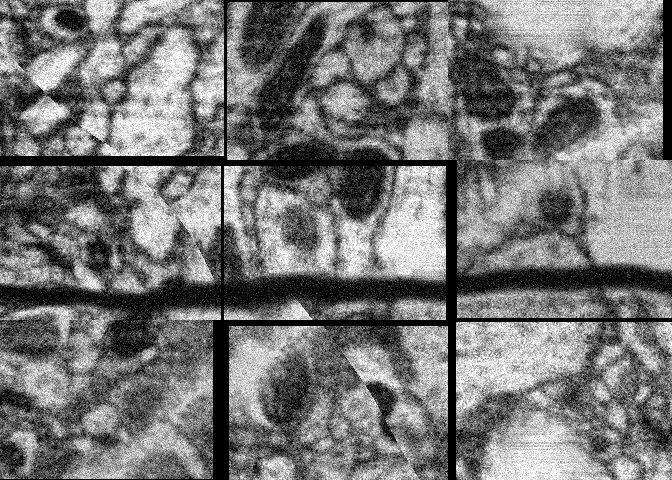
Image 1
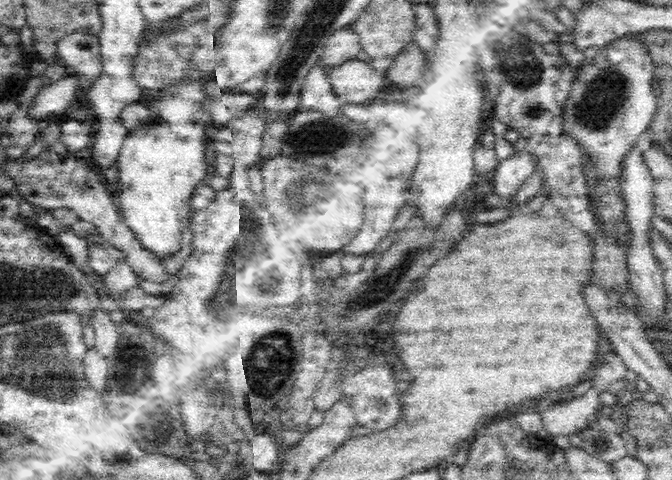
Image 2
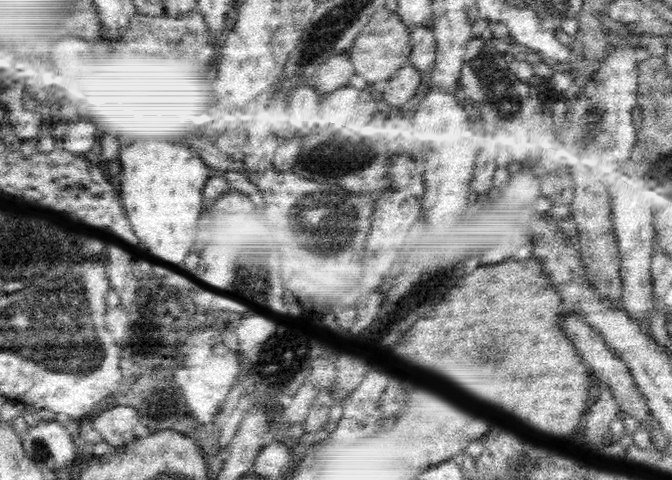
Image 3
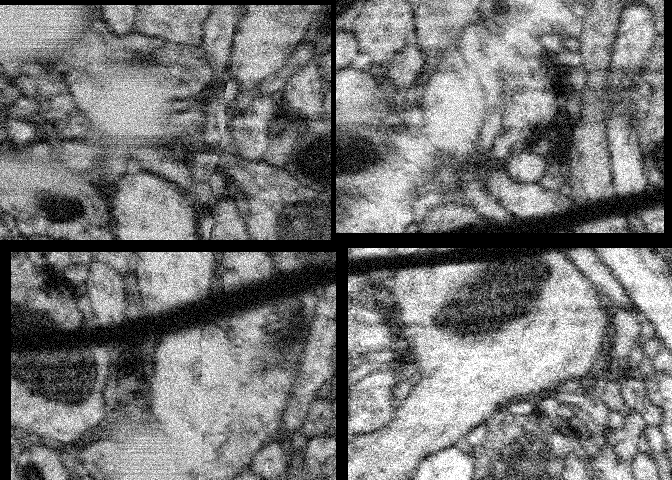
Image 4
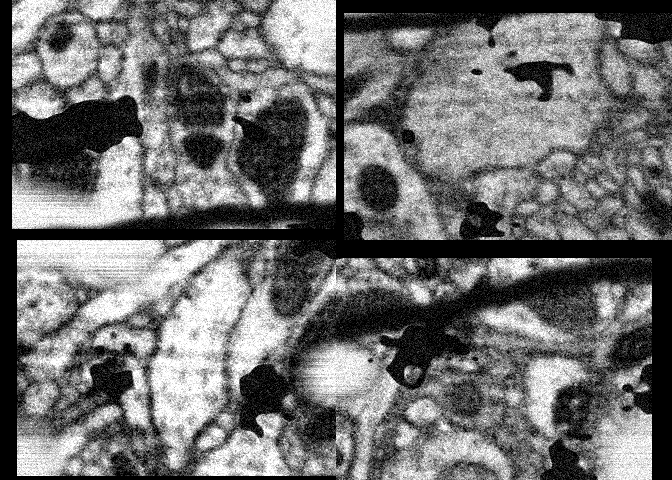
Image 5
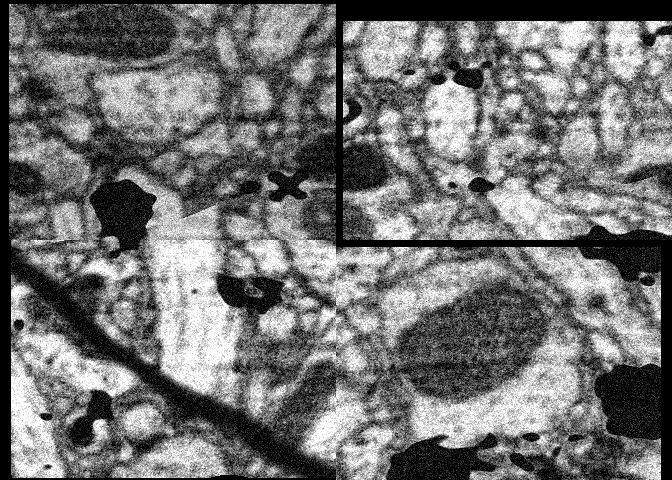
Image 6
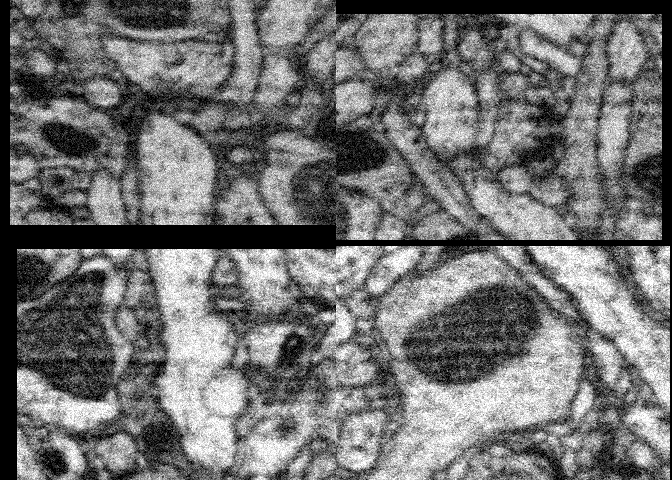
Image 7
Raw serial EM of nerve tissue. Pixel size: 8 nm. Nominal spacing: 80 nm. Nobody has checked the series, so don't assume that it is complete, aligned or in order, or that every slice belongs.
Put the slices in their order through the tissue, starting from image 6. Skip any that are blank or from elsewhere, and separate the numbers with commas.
6, 7, 4, 3, 2, 1, 5

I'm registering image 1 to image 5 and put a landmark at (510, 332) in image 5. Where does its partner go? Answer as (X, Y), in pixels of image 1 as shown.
(190, 325)

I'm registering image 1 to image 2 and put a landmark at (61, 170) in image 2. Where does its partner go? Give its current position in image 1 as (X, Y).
(65, 186)

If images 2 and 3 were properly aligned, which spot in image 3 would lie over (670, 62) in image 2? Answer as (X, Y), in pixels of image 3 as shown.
(655, 90)

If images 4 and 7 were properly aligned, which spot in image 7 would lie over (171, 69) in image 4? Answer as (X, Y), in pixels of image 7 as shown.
(193, 12)

